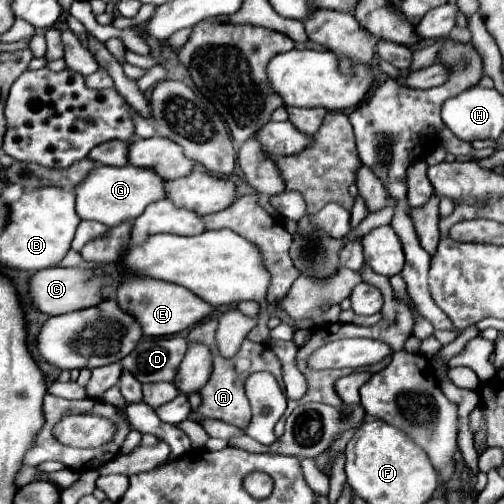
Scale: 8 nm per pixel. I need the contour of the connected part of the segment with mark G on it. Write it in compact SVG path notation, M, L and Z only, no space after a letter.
M98 165L82 185L76 187L76 213L82 219L100 221L116 227L124 221L134 221L150 203L166 197L166 181L150 167L108 167Z

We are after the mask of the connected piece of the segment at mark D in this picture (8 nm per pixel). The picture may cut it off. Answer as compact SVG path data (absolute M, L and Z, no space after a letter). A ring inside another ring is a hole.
M144 337L120 365L140 381L172 381L188 343L184 337Z

